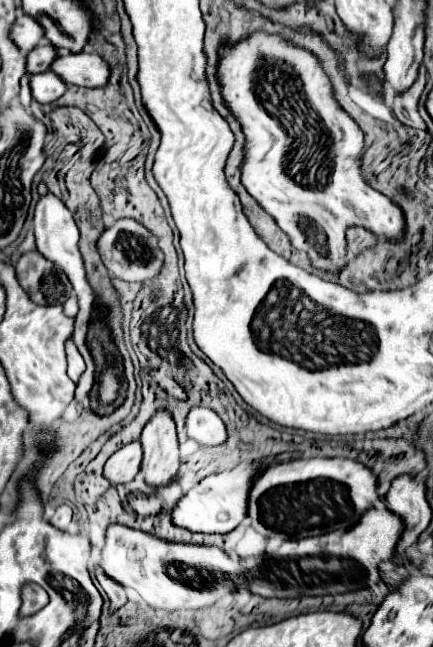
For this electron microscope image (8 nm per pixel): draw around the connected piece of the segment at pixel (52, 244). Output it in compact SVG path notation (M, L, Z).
M46 193L40 197L36 209L34 209L34 235L36 235L36 249L50 261L54 261L60 269L64 269L64 273L68 275L74 291L76 291L76 297L78 297L78 303L80 303L80 311L76 315L76 329L74 329L74 345L78 349L78 353L84 357L86 361L86 371L84 375L80 377L80 381L77 383L75 391L75 401L87 406L89 404L90 391L92 391L92 385L94 385L94 371L96 371L96 365L94 365L94 359L88 351L88 345L86 345L86 333L88 333L88 321L90 321L90 307L92 307L92 299L94 299L94 293L92 293L92 287L88 285L86 281L86 273L84 273L84 263L82 263L82 255L78 251L78 227L72 219L72 213L66 209L66 205L54 197L54 193Z

